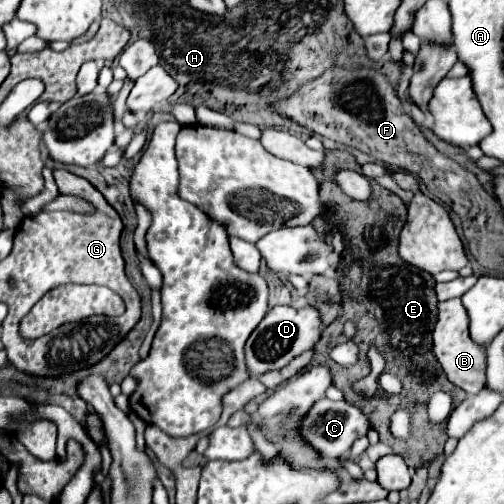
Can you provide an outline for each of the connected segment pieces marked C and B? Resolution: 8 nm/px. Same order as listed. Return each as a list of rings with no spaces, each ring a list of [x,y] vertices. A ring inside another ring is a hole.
[[[320,399],[312,409],[310,413],[306,415],[306,419],[302,421],[302,427],[300,427],[300,433],[302,437],[312,445],[316,447],[322,457],[326,459],[338,459],[342,455],[346,455],[352,447],[352,443],[366,435],[370,431],[370,421],[368,417],[354,405],[350,405],[348,401],[330,401],[330,399]]]
[[[450,299],[444,303],[438,303],[438,323],[434,329],[434,355],[438,363],[442,365],[446,377],[456,387],[464,389],[470,395],[476,395],[486,385],[486,349],[472,341],[468,333],[468,313],[460,299]]]

